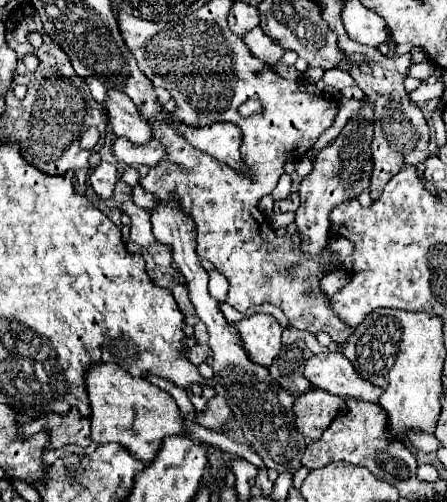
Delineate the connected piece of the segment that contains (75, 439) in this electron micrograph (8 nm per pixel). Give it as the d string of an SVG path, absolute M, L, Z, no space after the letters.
M70 410L66 416L48 414L20 428L20 438L28 438L30 434L48 430L50 432L50 448L62 448L66 444L90 446L90 420L84 418L78 410Z

